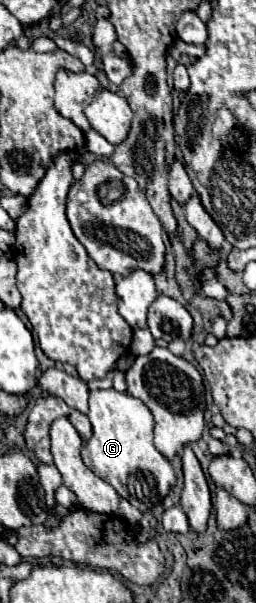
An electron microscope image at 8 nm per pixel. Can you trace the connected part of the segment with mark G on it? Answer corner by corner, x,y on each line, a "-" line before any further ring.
114,389
92,391
88,417
94,427
94,435
82,445
82,459
86,467
110,483
120,497
128,499
142,513
162,503
176,485
176,473
170,461
154,447
154,419
148,407
128,393
118,393

